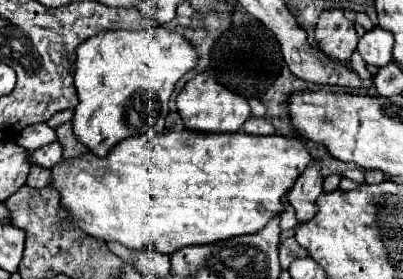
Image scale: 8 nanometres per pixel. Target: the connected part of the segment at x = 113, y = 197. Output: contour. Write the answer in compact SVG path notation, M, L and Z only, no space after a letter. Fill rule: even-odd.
M166 131L166 133L142 133L142 137L130 137L122 143L118 143L112 153L108 157L92 157L92 153L86 153L78 159L70 161L62 161L52 169L52 187L58 189L62 193L62 207L68 209L68 225L80 227L82 231L90 233L92 237L98 237L102 241L118 241L130 249L144 249L144 247L152 247L158 249L164 255L172 255L174 251L188 247L188 245L206 245L206 243L216 243L222 239L230 239L230 237L238 237L238 235L250 235L250 233L258 233L264 229L264 225L276 217L284 213L284 195L292 189L292 185L296 183L296 179L304 173L304 169L310 165L312 157L308 153L308 149L298 141L298 139L290 139L284 135L268 135L268 137L254 137L248 133L190 133L190 131Z

